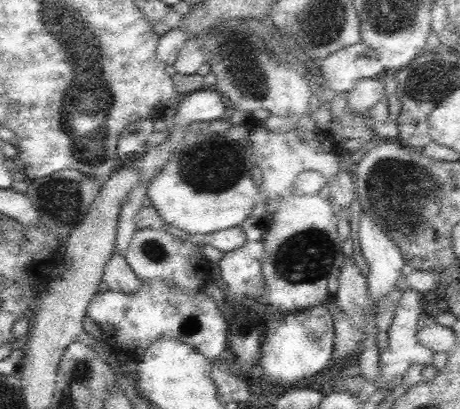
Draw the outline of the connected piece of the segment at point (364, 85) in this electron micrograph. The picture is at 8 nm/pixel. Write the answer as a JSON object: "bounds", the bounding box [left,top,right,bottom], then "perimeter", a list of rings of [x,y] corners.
{"bounds":[346,77,385,116],"perimeter":[[[383,77],[362,79],[347,93],[346,109],[354,114],[368,116],[368,109],[374,107],[385,94]]]}

